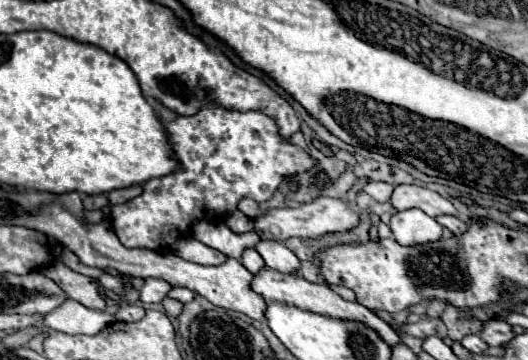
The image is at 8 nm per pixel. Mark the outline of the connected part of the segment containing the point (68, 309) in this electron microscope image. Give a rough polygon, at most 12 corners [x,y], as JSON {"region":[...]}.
{"region":[[67,299],[43,325],[61,333],[95,335],[113,321],[109,313]]}

